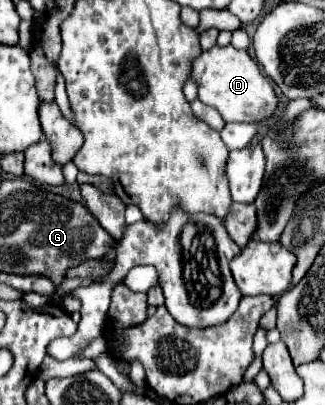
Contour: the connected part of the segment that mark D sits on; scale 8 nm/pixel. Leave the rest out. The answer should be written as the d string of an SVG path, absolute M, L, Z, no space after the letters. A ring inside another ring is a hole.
M215 45L195 57L191 61L189 79L197 83L199 99L205 105L215 107L227 123L259 123L271 117L277 107L277 95L271 87L271 81L259 71L259 65L249 57L247 51L239 51L231 45Z

